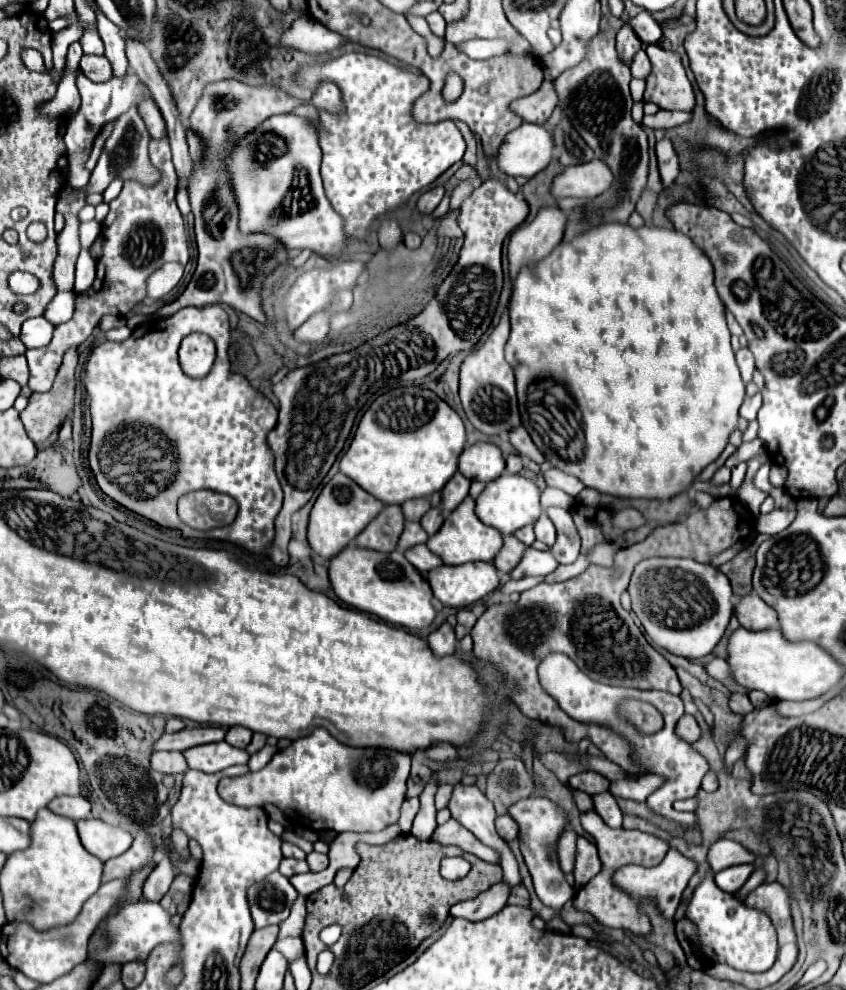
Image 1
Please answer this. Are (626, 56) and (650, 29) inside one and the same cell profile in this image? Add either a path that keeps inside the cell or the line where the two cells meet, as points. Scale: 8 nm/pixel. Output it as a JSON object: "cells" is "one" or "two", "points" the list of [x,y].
{"cells":"two","points":[[627,23],[627,25],[634,31],[634,34],[636,34],[637,39],[640,39],[641,43],[643,43],[644,46]]}

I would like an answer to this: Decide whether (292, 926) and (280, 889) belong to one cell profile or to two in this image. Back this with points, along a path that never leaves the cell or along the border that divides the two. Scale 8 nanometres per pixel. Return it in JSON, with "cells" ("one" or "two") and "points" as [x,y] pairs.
{"cells":"two","points":[[279,925],[284,920],[286,920],[286,918],[288,918],[292,906],[295,904],[296,898],[299,895]]}

